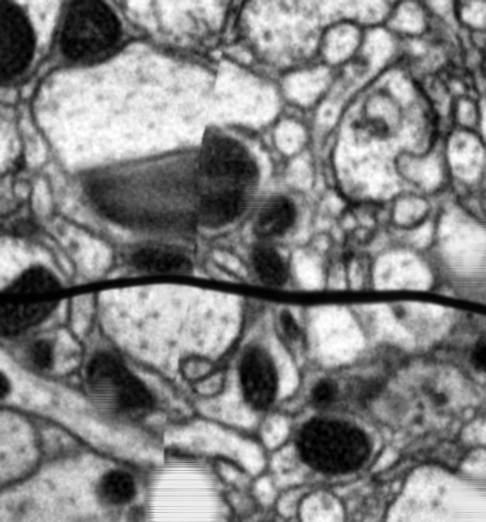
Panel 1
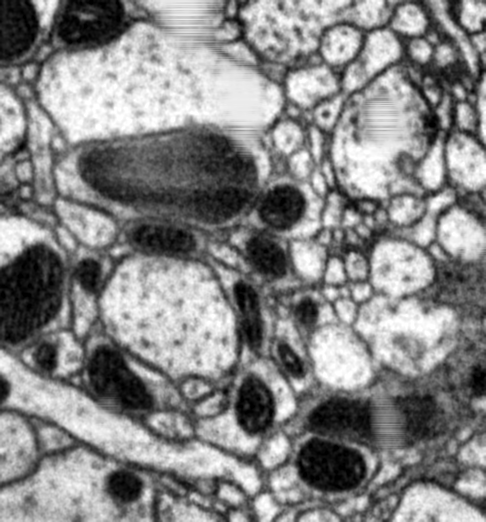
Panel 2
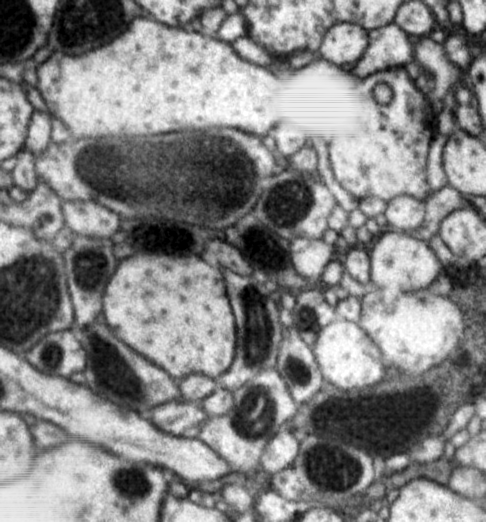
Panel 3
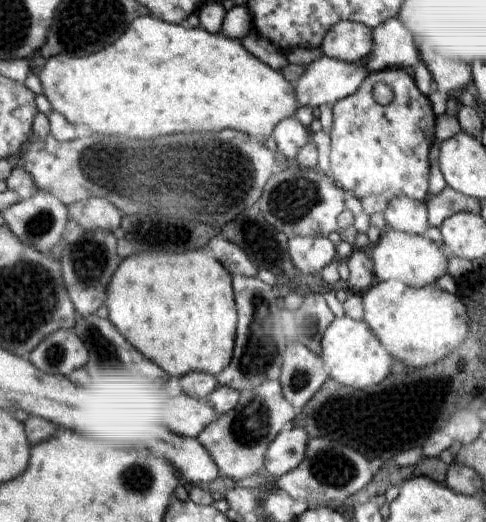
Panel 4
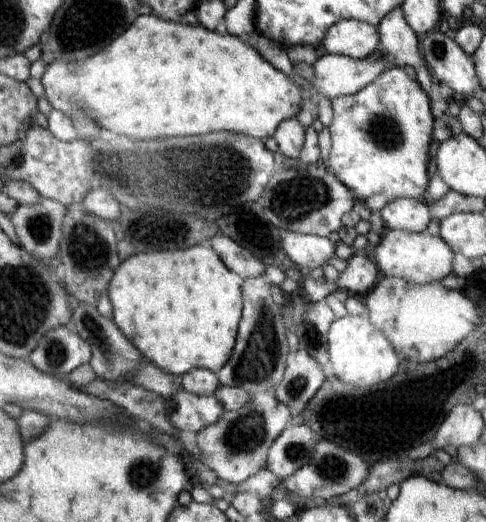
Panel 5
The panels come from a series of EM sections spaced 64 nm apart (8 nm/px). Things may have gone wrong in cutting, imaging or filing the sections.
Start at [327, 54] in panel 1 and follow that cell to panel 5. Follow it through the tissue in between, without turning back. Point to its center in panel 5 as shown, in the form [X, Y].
[353, 39]

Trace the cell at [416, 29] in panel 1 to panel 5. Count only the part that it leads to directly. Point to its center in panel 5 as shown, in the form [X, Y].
[421, 10]

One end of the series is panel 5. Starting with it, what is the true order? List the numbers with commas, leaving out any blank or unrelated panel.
5, 4, 3, 2, 1

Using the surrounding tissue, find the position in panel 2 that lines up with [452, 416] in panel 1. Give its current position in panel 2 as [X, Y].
[449, 437]

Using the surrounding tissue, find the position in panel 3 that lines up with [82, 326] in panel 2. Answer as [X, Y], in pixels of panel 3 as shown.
[82, 326]

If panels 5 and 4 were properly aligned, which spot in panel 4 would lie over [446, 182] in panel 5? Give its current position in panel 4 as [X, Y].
[446, 182]

